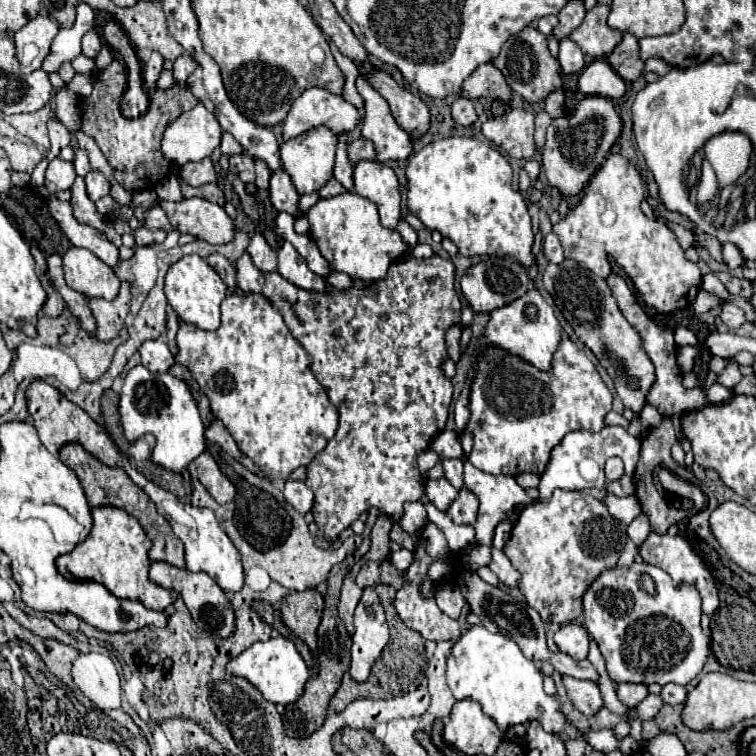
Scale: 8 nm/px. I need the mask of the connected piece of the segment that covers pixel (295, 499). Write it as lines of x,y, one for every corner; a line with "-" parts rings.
288,480
284,486
284,498
286,502
290,502
300,514
306,514
312,510
314,504
314,494
312,490
304,484
304,482
296,482
296,480

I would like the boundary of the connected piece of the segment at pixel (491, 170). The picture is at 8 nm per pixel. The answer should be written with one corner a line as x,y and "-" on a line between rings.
444,138
430,142
410,158
406,178
410,212
422,220
426,230
438,230
444,238
450,238
462,256
474,258
496,254
512,258
524,268
532,268
536,264
536,258
532,256
534,232
526,200
512,188
512,166
496,146
476,138

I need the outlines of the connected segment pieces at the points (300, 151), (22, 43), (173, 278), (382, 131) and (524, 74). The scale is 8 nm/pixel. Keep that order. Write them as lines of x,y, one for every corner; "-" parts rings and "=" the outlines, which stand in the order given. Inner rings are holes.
326,126
304,132
304,134
296,136
294,140
288,140
280,146
280,156
282,156
284,170
290,174
292,184
296,186
298,194
310,194
314,190
320,190
332,178
336,146
338,146
338,136
=
36,16
34,20
30,20
24,28
20,28
14,36
16,42
16,50
18,56
22,60
22,70
24,74
30,74
38,68
42,68
42,62
46,60
46,56
50,54
50,44
54,40
54,36
58,34
58,22
48,18
48,16
-
26,46
36,46
36,52
32,58
24,58
24,48
=
196,254
184,256
176,264
172,264
164,284
168,304
176,310
180,320
190,322
202,330
216,330
220,326
220,302
226,298
226,290
228,286
218,276
218,272
210,268
208,262
=
360,76
356,78
356,90
364,98
366,112
362,122
362,136
374,144
376,160
406,160
412,152
412,138
398,128
384,98
=
526,26
520,34
514,34
504,46
502,52
492,60
492,64
504,74
508,86
528,102
540,102
546,94
562,86
560,64
550,56
548,40
542,32
532,26

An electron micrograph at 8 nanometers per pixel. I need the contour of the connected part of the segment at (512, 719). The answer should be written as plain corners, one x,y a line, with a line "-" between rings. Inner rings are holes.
472,626
462,632
460,640
452,648
452,656
448,658
446,678
456,700
470,698
480,702
482,710
492,716
502,730
536,720
546,732
564,742
582,736
580,728
576,728
562,712
560,698
544,692
542,672
524,656
520,646
502,634
488,632
484,626

